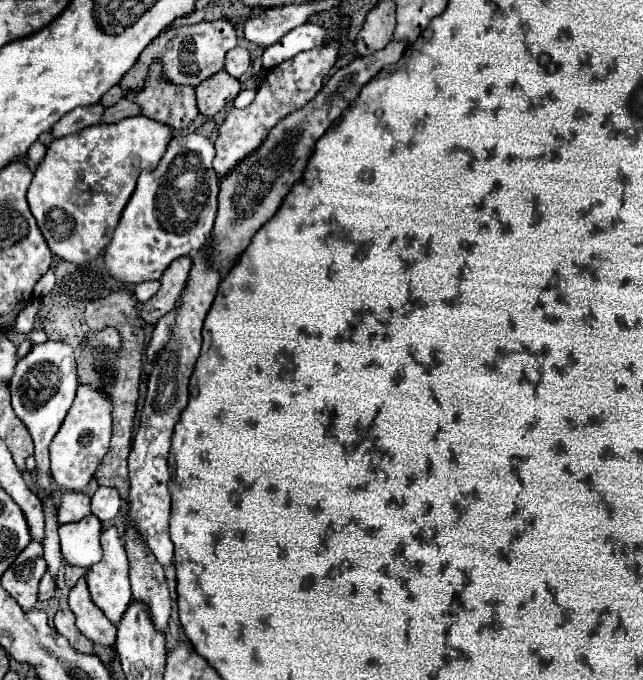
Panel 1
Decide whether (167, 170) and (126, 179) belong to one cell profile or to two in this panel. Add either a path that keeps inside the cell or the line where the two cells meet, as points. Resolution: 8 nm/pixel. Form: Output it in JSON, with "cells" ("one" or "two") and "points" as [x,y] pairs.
{"cells":"two","points":[[102,255],[112,240],[113,232],[122,218],[122,213],[128,201],[136,190],[140,173],[145,170],[153,171],[156,169],[170,141]]}

